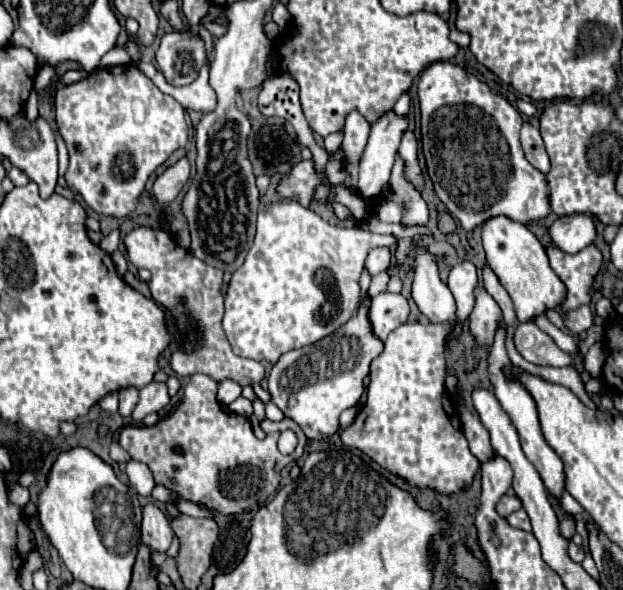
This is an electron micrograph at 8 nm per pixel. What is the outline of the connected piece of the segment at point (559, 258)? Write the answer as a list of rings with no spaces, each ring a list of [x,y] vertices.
[[[549,242],[547,256],[551,268],[567,288],[565,300],[563,304],[559,304],[559,310],[573,312],[583,304],[591,304],[591,288],[603,264],[603,256],[599,248],[595,244],[589,244],[577,254],[567,254],[567,252],[559,252],[559,248],[555,248],[555,244]]]

